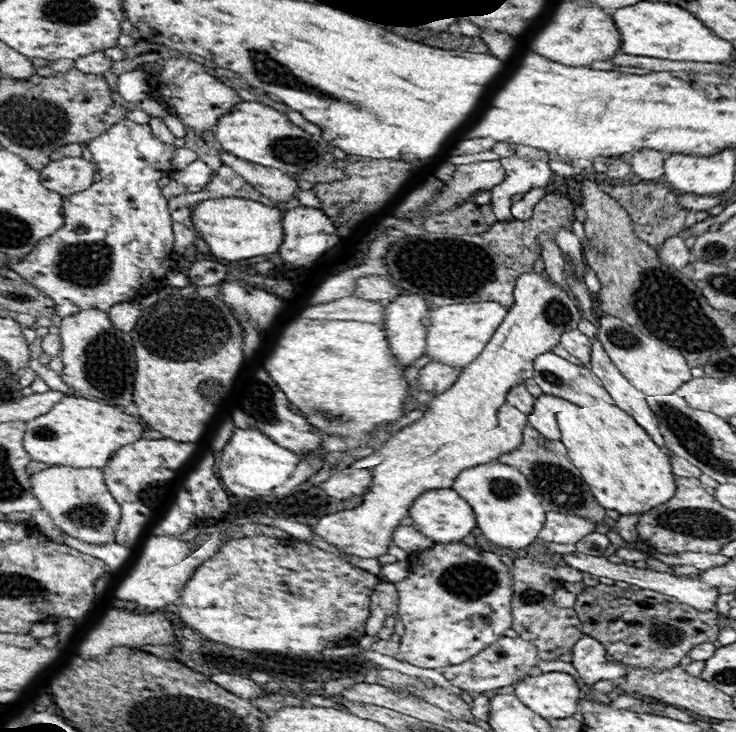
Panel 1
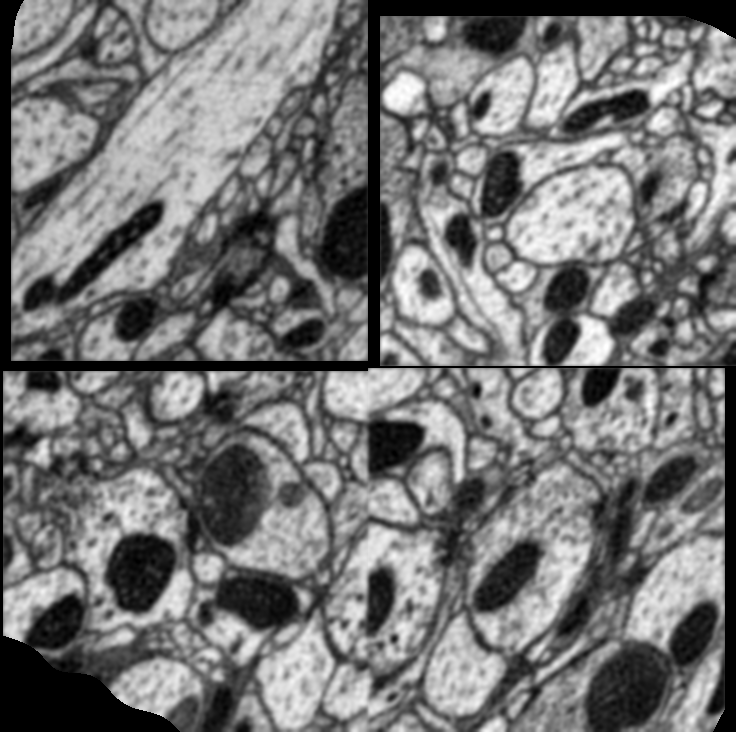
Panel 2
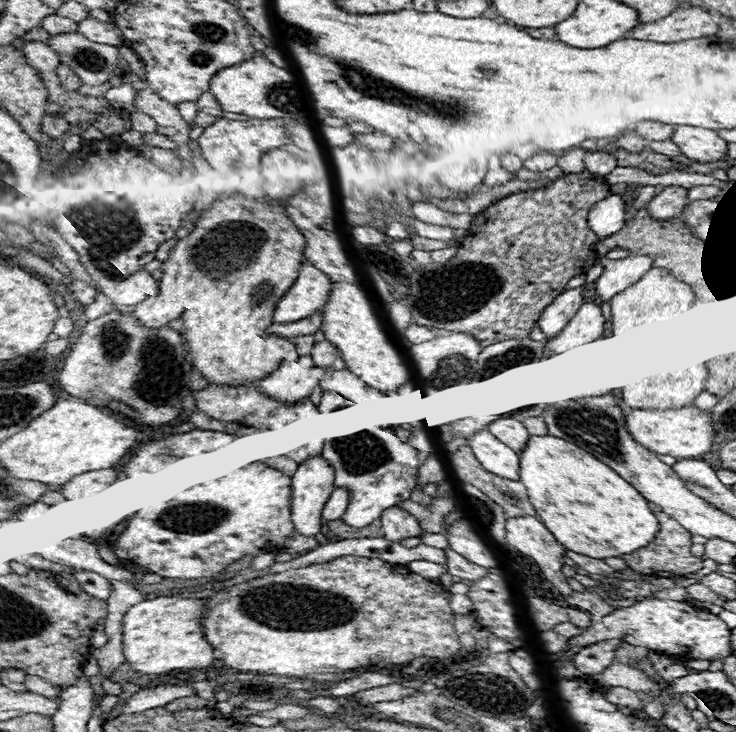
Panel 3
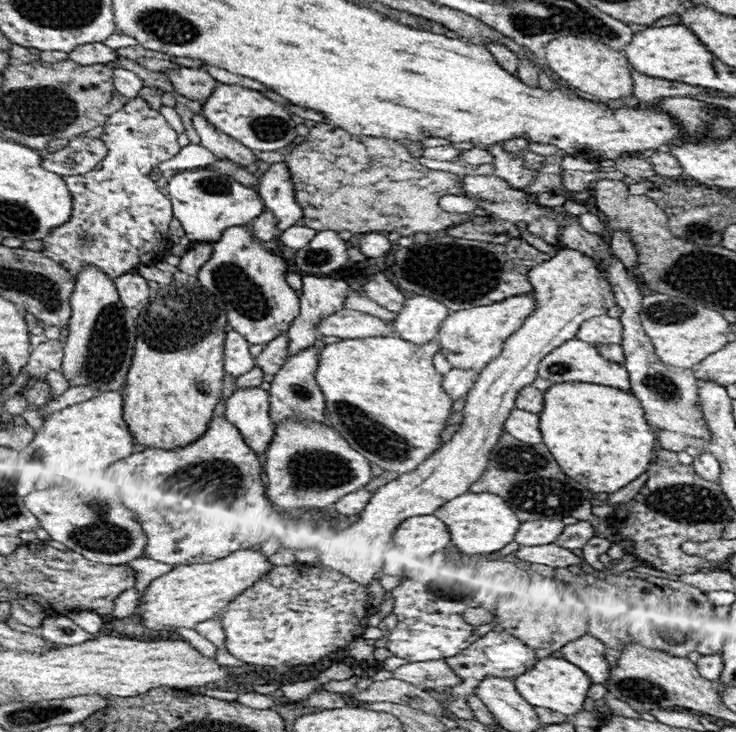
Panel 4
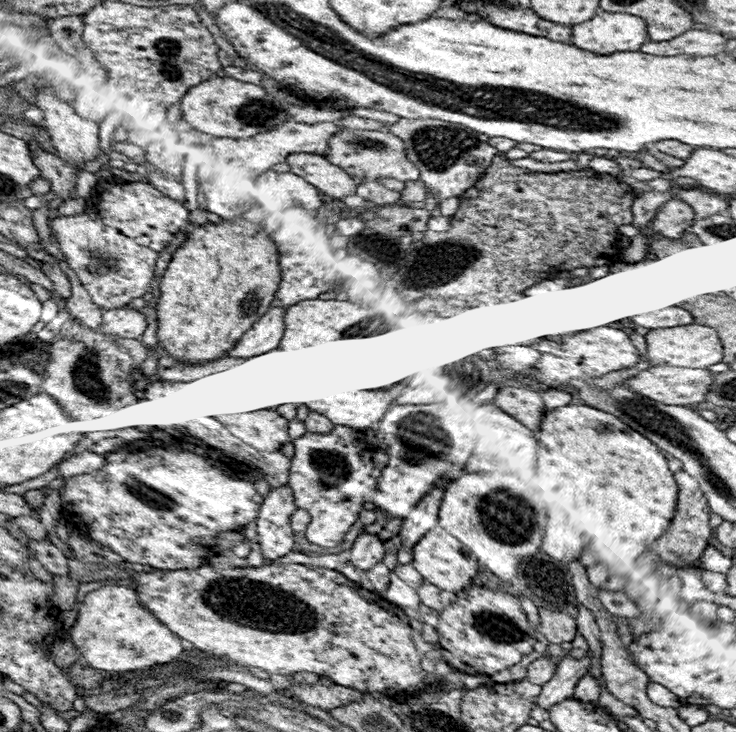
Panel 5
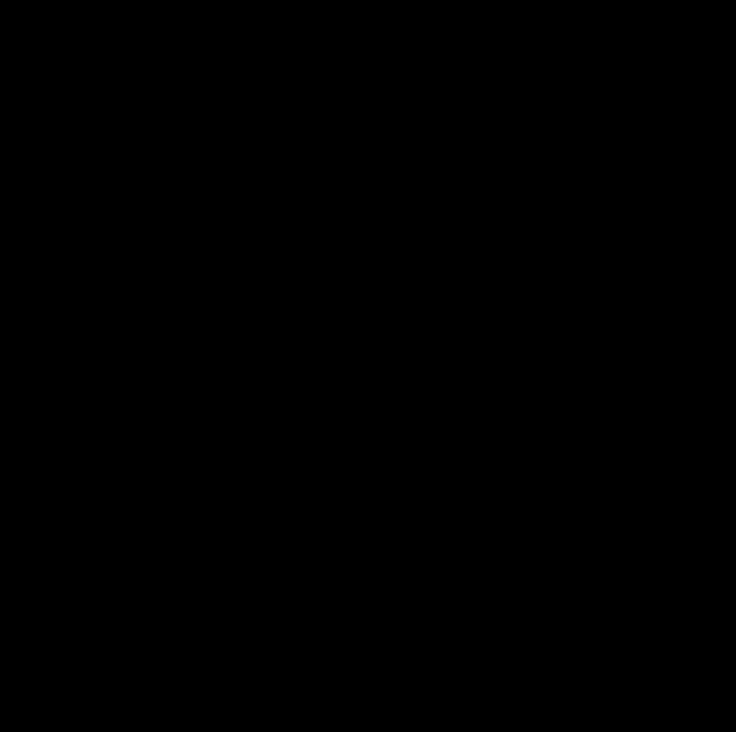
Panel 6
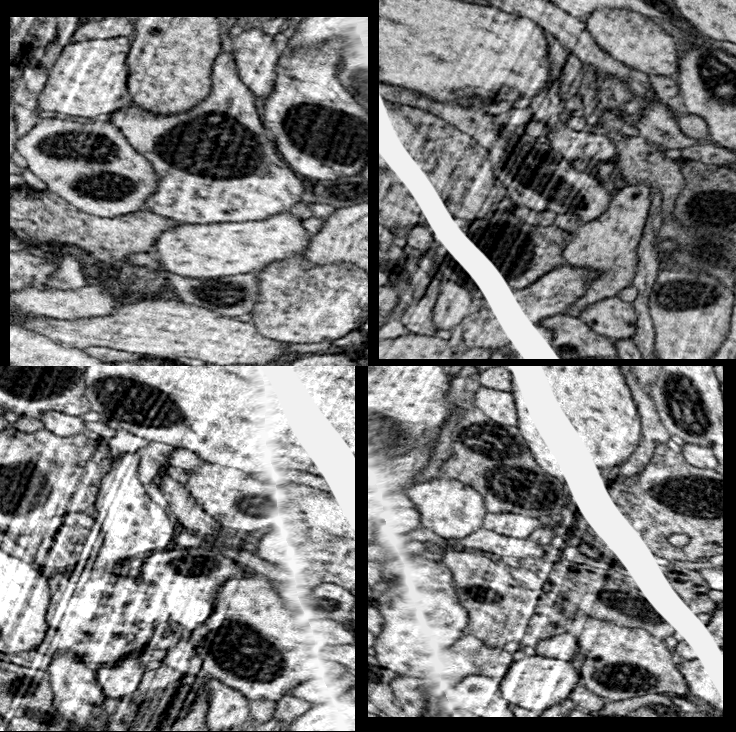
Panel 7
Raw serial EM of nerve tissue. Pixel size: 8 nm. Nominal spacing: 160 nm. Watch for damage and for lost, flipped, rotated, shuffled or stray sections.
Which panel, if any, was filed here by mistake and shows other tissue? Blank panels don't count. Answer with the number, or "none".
none

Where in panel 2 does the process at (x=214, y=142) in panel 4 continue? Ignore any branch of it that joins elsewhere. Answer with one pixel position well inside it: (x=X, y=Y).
(x=170, y=330)

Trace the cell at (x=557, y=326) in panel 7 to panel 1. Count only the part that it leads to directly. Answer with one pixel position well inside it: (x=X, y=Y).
(x=556, y=377)

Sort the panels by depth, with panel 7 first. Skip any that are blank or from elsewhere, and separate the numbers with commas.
7, 4, 1, 2, 3, 5

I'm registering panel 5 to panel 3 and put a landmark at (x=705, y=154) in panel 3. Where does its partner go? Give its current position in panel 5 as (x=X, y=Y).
(x=720, y=171)

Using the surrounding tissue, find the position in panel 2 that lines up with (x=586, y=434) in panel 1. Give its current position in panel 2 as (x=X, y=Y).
(x=538, y=236)

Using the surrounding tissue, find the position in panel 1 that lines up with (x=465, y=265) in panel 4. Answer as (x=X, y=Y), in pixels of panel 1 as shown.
(x=463, y=258)

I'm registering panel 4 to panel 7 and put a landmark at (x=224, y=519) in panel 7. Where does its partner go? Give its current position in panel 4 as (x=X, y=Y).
(x=235, y=137)

